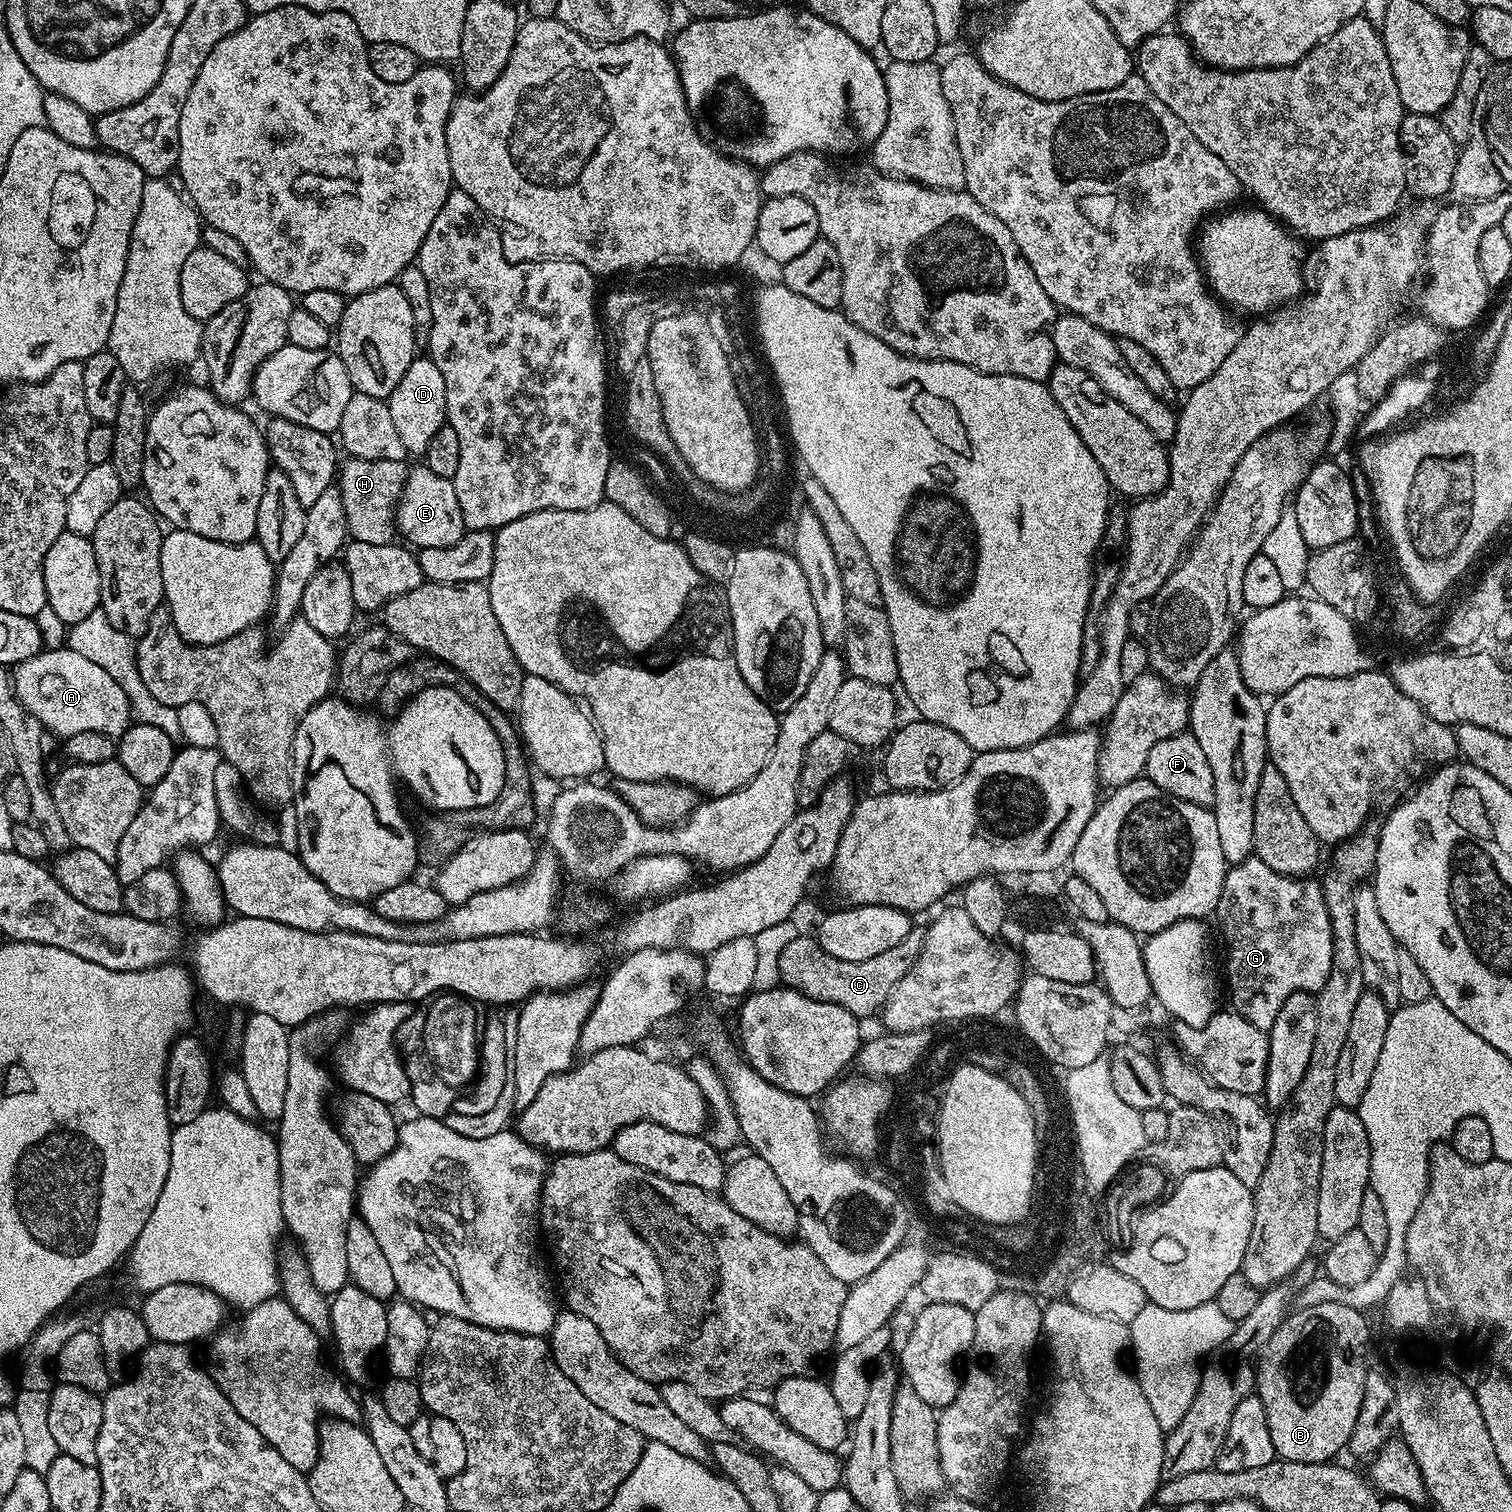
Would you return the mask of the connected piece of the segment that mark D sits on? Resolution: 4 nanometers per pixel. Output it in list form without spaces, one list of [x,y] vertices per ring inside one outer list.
[[[420,354],[410,362],[406,374],[402,374],[402,382],[398,382],[386,403],[390,410],[390,419],[394,421],[394,430],[398,430],[398,438],[402,438],[405,453],[427,453],[434,434],[438,434],[440,427],[446,423],[446,378],[442,376],[442,370],[438,370],[431,356]]]

